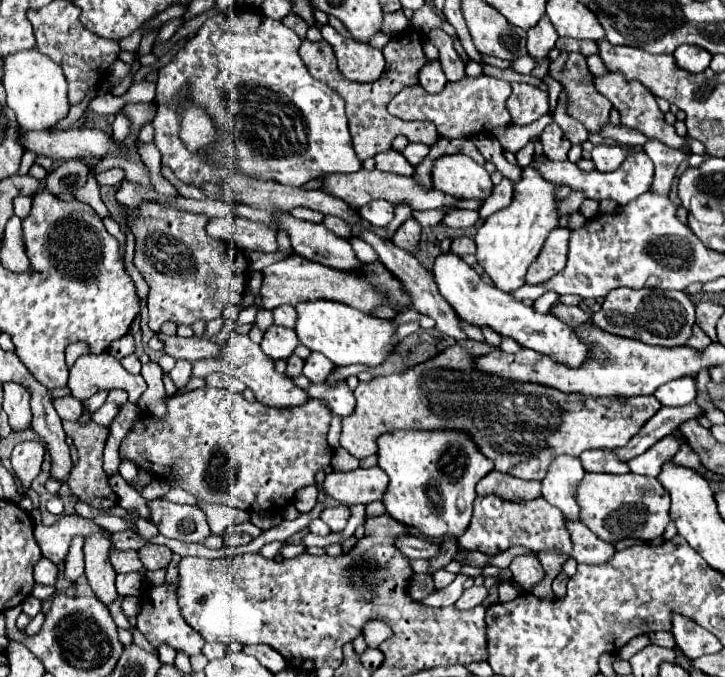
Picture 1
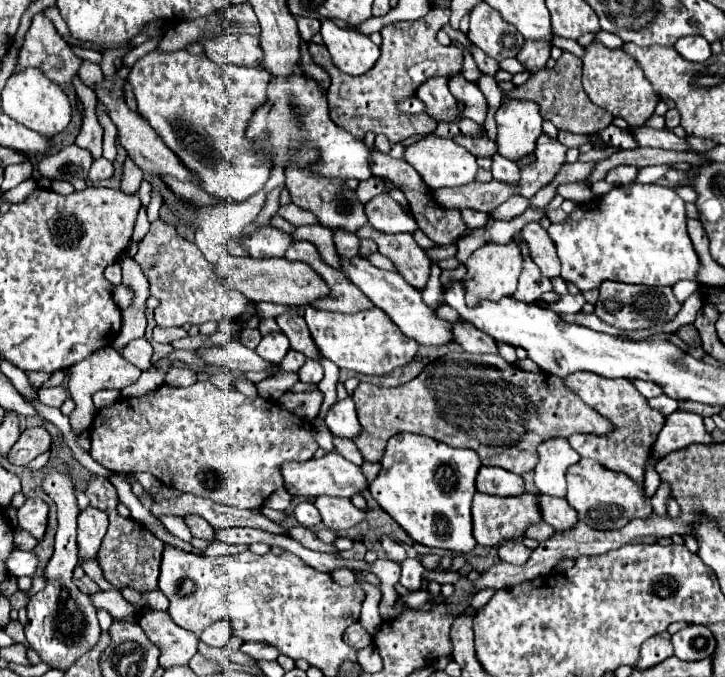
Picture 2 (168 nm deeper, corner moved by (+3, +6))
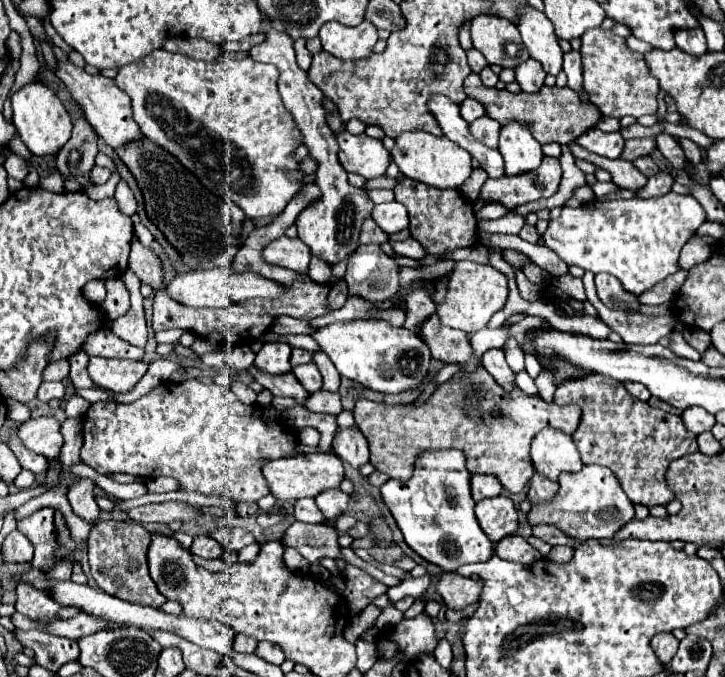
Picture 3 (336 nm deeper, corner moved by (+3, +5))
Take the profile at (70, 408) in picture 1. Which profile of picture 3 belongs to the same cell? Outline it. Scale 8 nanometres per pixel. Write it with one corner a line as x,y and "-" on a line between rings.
42,383
38,389
38,399
48,403
52,399
62,399
64,397
64,385
62,383

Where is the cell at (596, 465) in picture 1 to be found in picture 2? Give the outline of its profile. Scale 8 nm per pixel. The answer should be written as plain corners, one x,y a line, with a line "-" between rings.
574,372
572,376
564,378
566,388
580,396
588,406
598,410
606,420
614,426
612,432
604,436
596,434
572,434
568,438
570,446
584,458
594,458
606,468
614,472
622,472
630,476
634,482
644,482
644,468
648,462
648,456
652,456
652,444
656,442
656,436
660,428
664,426
664,416
648,406
648,400
632,386
632,382
626,380
608,380
604,376
598,376
594,372

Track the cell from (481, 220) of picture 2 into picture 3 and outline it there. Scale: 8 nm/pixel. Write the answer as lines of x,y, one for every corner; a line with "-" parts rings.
488,203
488,205
480,207
474,215
476,215
478,221
480,221
480,219
498,219
498,217
506,215
506,211
508,211
508,209
504,209
502,205
492,205
492,203

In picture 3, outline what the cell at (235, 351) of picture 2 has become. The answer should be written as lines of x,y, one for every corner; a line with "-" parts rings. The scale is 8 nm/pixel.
252,363
248,373
254,377
254,381
258,381
262,387
270,389
272,395
282,395
282,397
296,397
296,401
300,405
304,405
304,399
308,397
308,391
304,391
304,387
296,381
294,373
282,373
282,375
270,375
264,373
260,369
256,369
256,365

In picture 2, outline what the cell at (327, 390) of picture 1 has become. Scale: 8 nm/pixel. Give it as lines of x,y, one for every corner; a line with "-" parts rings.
352,398
336,402
330,408
330,412
326,416
326,426
330,428
330,432
334,436
344,438
344,440
354,440
362,432
360,422
356,418
356,408
354,408

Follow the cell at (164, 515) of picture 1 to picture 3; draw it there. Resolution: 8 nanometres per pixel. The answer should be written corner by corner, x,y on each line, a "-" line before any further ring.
196,535
190,551
196,553
196,555
200,555
200,557
204,557
204,559
212,559
212,557
220,557
224,549
210,535

